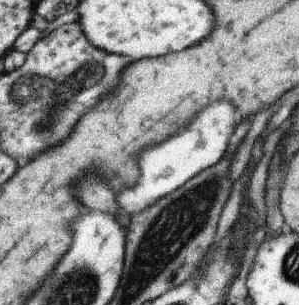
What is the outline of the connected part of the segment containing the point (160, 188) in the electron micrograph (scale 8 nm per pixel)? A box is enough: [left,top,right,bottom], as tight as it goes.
[118,101,238,215]

